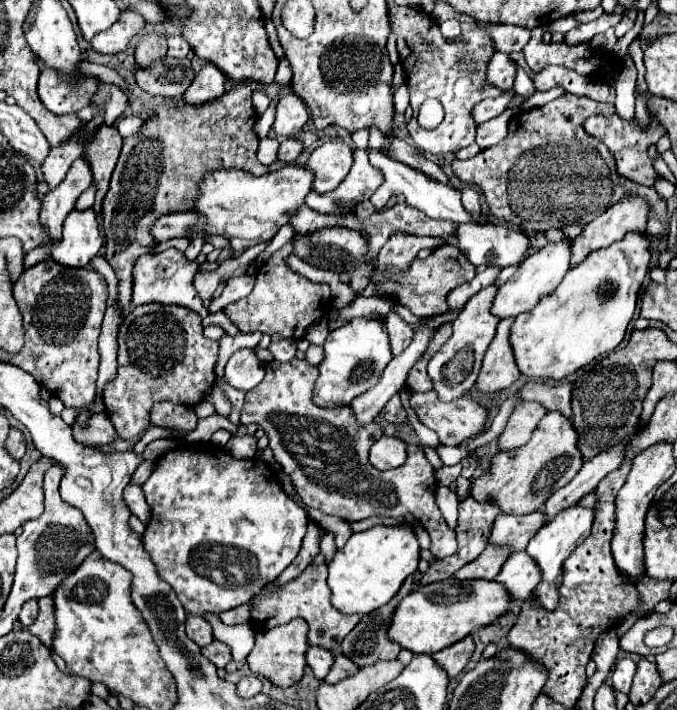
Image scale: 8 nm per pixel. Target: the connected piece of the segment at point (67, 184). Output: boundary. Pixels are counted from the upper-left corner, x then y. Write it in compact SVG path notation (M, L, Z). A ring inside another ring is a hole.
M77 158L73 162L73 168L69 168L65 180L45 194L41 208L41 224L47 228L51 238L61 238L65 216L75 208L77 198L91 184L91 180L93 174L89 172L89 164Z

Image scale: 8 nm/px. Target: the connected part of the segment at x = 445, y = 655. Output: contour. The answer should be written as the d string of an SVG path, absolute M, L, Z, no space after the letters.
M467 636L465 640L459 640L457 644L433 654L433 660L447 672L449 678L455 678L467 666L473 648L475 648L473 638Z

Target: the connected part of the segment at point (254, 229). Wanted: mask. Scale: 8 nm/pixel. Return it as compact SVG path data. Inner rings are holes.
M285 164L283 168L275 172L267 172L265 176L253 176L243 170L209 172L201 182L201 192L195 204L195 210L205 216L205 222L199 224L195 230L197 232L205 230L207 234L223 234L231 240L231 248L235 250L245 250L259 242L269 242L281 226L289 224L293 212L305 204L305 196L311 190L313 190L313 174L305 166L299 166L299 164Z

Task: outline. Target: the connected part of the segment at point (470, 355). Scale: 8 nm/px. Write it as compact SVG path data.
M491 284L489 288L483 288L481 292L471 296L471 300L463 306L459 316L453 320L453 336L429 362L429 368L427 368L429 376L435 384L435 392L439 394L439 400L443 400L443 402L459 398L477 380L483 356L485 356L491 340L495 338L495 328L499 324L497 316L493 316L489 312L489 308L493 306L493 296L497 296L497 284Z

